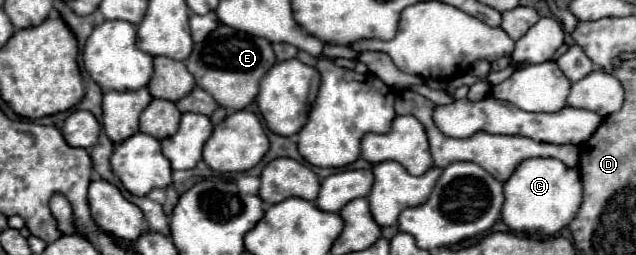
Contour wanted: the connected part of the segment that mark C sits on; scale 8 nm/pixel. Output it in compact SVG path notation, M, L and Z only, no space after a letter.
M533 157L533 159L527 159L527 161L523 161L523 163L519 163L519 167L517 167L517 169L515 169L515 171L513 171L513 175L511 175L511 177L509 177L509 179L507 179L507 181L505 181L505 185L503 185L503 195L505 195L505 201L503 201L503 207L501 207L501 219L503 219L503 223L505 223L505 225L507 225L507 227L509 227L509 229L513 229L513 231L514 231L514 232L517 232L517 233L520 233L520 231L521 231L521 233L526 233L526 234L527 234L527 235L529 235L529 234L531 234L531 233L532 233L532 232L534 232L534 231L539 231L539 233L538 233L538 232L537 232L537 233L535 233L535 234L540 234L540 233L543 233L543 235L553 235L553 233L557 233L557 231L561 231L561 229L563 229L563 227L565 227L565 225L569 225L569 223L571 223L571 219L573 219L573 217L575 217L575 213L577 213L577 209L579 209L579 203L581 203L581 179L579 179L579 171L577 171L577 169L571 169L571 167L567 167L567 165L565 165L565 163L561 163L561 161L559 161L559 159L545 159L545 157Z

